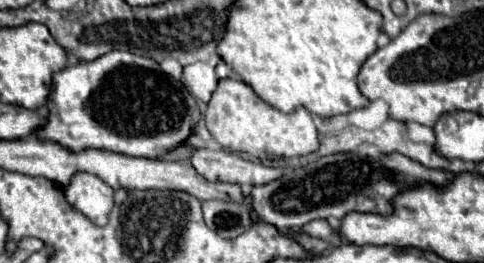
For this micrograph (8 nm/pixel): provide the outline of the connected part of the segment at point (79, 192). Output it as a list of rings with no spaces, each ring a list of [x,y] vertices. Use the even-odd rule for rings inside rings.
[[[75,172],[63,188],[65,200],[93,224],[105,226],[113,202],[113,188],[87,172]]]

